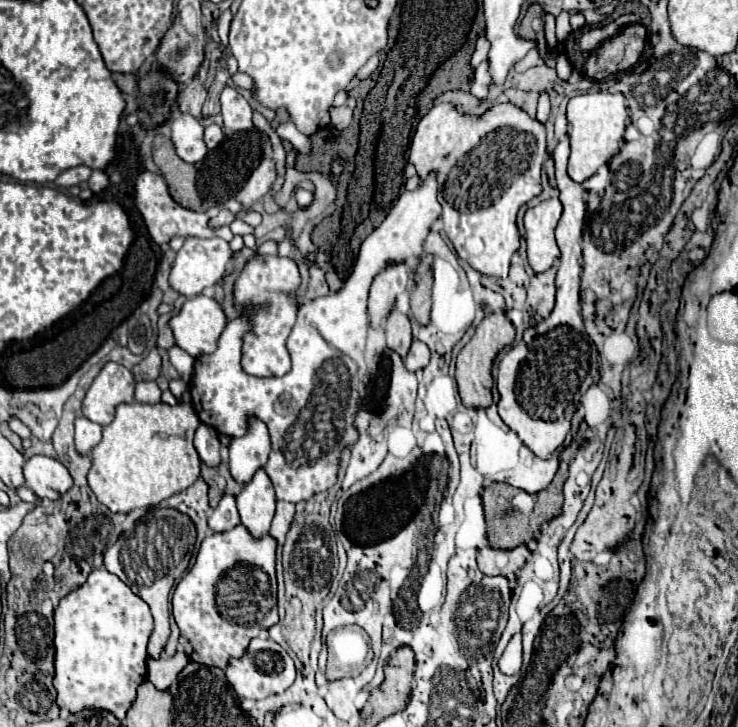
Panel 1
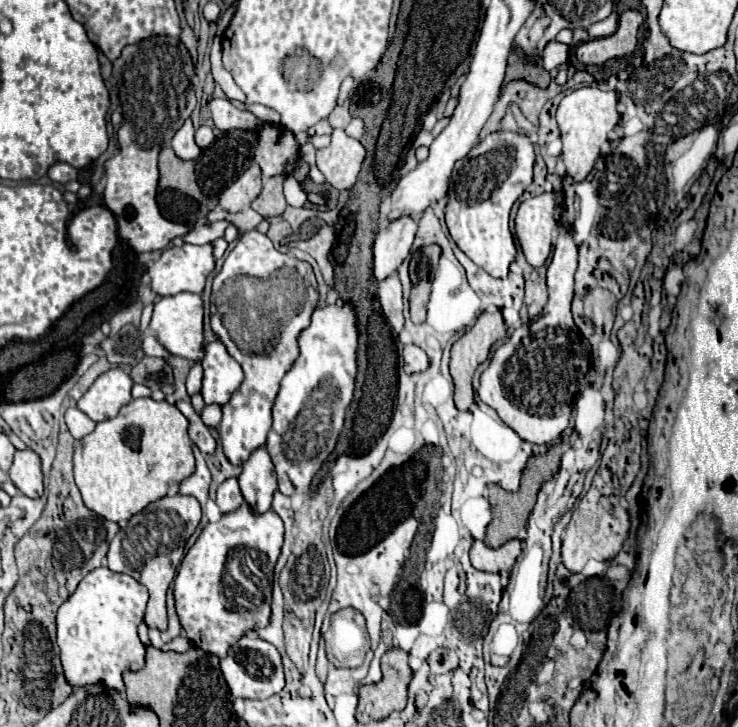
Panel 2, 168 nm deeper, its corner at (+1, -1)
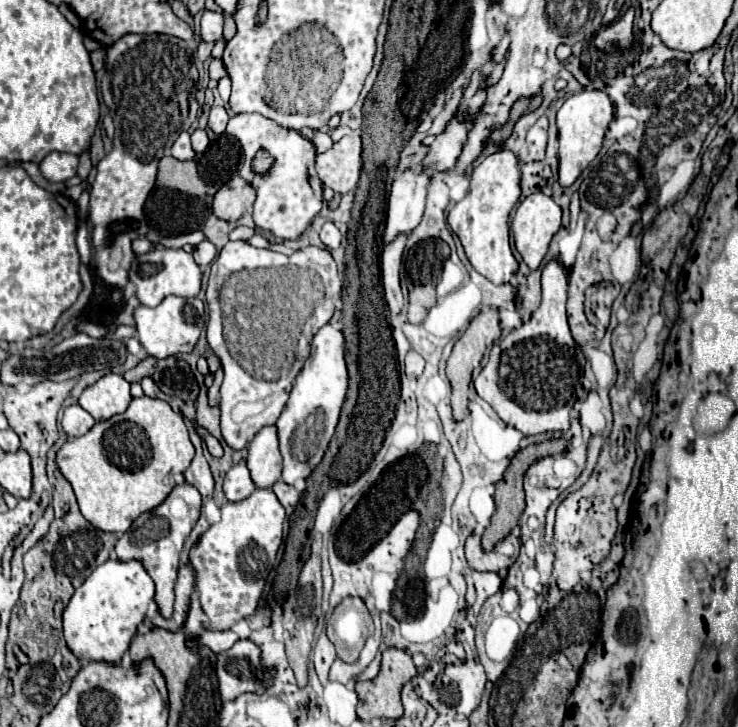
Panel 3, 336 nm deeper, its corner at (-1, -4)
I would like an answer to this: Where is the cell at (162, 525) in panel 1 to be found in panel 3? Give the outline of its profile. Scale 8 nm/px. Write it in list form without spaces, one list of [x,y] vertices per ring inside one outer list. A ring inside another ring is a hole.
[[[175,485],[169,497],[155,507],[153,511],[141,515],[129,531],[123,533],[123,537],[115,545],[115,553],[119,559],[139,559],[147,567],[147,573],[153,577],[157,585],[155,601],[159,605],[159,611],[163,617],[171,617],[173,613],[173,587],[177,581],[177,567],[179,567],[179,555],[183,549],[183,541],[191,533],[193,525],[199,519],[199,509],[201,509],[201,495],[199,491],[189,485]]]

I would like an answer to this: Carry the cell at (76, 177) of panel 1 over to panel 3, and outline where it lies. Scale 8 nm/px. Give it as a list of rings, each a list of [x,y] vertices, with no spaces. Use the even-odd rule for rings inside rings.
[[[49,153],[41,163],[39,163],[39,171],[43,173],[43,177],[47,181],[59,183],[59,181],[67,181],[77,173],[77,163],[79,157],[71,155],[71,153]]]

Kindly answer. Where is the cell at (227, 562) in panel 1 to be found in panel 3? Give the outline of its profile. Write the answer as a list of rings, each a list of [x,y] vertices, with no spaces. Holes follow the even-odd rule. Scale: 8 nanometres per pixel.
[[[255,489],[241,501],[227,501],[221,507],[221,521],[209,527],[191,551],[191,565],[197,573],[203,613],[209,617],[209,631],[227,631],[235,621],[255,613],[267,575],[269,561],[275,561],[281,545],[285,509],[273,489]]]

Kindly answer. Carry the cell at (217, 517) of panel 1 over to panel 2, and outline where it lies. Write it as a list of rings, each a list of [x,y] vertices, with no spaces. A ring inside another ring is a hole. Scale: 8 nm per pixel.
[[[235,478],[225,480],[219,488],[217,488],[217,498],[215,498],[221,514],[229,514],[233,510],[237,510],[243,504],[243,496],[239,490],[239,484]]]

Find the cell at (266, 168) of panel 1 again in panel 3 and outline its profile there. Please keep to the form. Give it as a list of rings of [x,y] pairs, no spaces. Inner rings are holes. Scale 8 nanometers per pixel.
[[[239,175],[231,177],[213,197],[213,215],[223,221],[237,221],[251,209],[255,201],[255,189],[243,183]]]

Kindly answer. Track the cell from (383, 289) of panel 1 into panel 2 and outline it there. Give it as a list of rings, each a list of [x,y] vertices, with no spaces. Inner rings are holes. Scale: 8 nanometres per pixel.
[[[395,220],[393,224],[381,224],[373,244],[373,274],[377,282],[383,282],[399,270],[409,256],[417,232],[417,222]]]

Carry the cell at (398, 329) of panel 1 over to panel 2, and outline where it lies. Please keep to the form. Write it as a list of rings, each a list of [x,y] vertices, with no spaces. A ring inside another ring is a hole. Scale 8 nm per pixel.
[[[393,274],[389,280],[383,280],[379,284],[379,302],[383,308],[383,314],[387,322],[393,326],[393,330],[399,334],[403,330],[403,300],[401,300],[401,282],[397,274]]]

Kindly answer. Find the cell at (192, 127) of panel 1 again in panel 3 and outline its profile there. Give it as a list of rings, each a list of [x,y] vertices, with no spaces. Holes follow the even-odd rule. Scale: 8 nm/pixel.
[[[187,131],[179,133],[177,141],[171,147],[171,155],[175,159],[179,159],[179,161],[187,161],[187,159],[193,159],[195,157],[195,151],[191,147],[191,139],[189,139],[189,133]]]

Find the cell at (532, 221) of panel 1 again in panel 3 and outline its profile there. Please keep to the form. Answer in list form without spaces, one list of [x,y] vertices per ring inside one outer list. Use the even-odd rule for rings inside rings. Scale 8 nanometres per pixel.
[[[533,193],[517,207],[511,221],[515,247],[529,269],[537,269],[547,253],[551,237],[561,227],[561,207],[543,193]]]

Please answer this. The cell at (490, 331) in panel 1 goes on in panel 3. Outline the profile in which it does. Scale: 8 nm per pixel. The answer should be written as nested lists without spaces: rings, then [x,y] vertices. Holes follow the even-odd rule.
[[[483,307],[481,313],[477,317],[473,317],[469,329],[463,333],[463,337],[453,345],[453,353],[447,359],[447,377],[451,381],[453,387],[453,397],[451,397],[451,407],[453,407],[453,419],[455,421],[463,421],[469,415],[467,403],[469,403],[469,383],[471,383],[471,373],[473,369],[481,363],[483,353],[487,347],[493,345],[495,339],[501,337],[501,329],[499,329],[499,317],[497,317],[497,309],[495,307]]]

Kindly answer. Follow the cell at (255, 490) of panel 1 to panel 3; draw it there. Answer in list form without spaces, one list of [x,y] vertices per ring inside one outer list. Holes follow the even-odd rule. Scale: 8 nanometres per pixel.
[[[263,427],[253,441],[249,443],[247,465],[251,471],[251,479],[257,487],[273,487],[275,481],[281,479],[281,453],[277,441],[277,427]]]

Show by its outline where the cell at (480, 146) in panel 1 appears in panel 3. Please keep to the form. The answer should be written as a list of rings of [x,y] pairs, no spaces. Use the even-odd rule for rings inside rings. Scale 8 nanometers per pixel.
[[[501,149],[481,161],[471,175],[471,191],[465,199],[455,203],[447,215],[447,223],[461,239],[461,245],[471,261],[473,269],[487,277],[491,283],[509,283],[511,275],[517,273],[517,259],[509,247],[509,211],[519,201],[519,161],[517,157]]]

